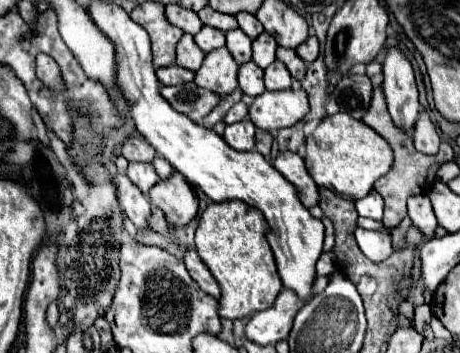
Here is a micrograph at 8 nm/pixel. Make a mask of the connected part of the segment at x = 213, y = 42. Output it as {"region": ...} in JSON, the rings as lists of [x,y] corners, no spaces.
{"region":[[[203,26],[193,38],[195,38],[195,44],[197,44],[205,54],[209,54],[209,52],[215,50],[215,48],[225,46],[225,34],[223,34],[221,30],[213,30],[211,26]]]}

